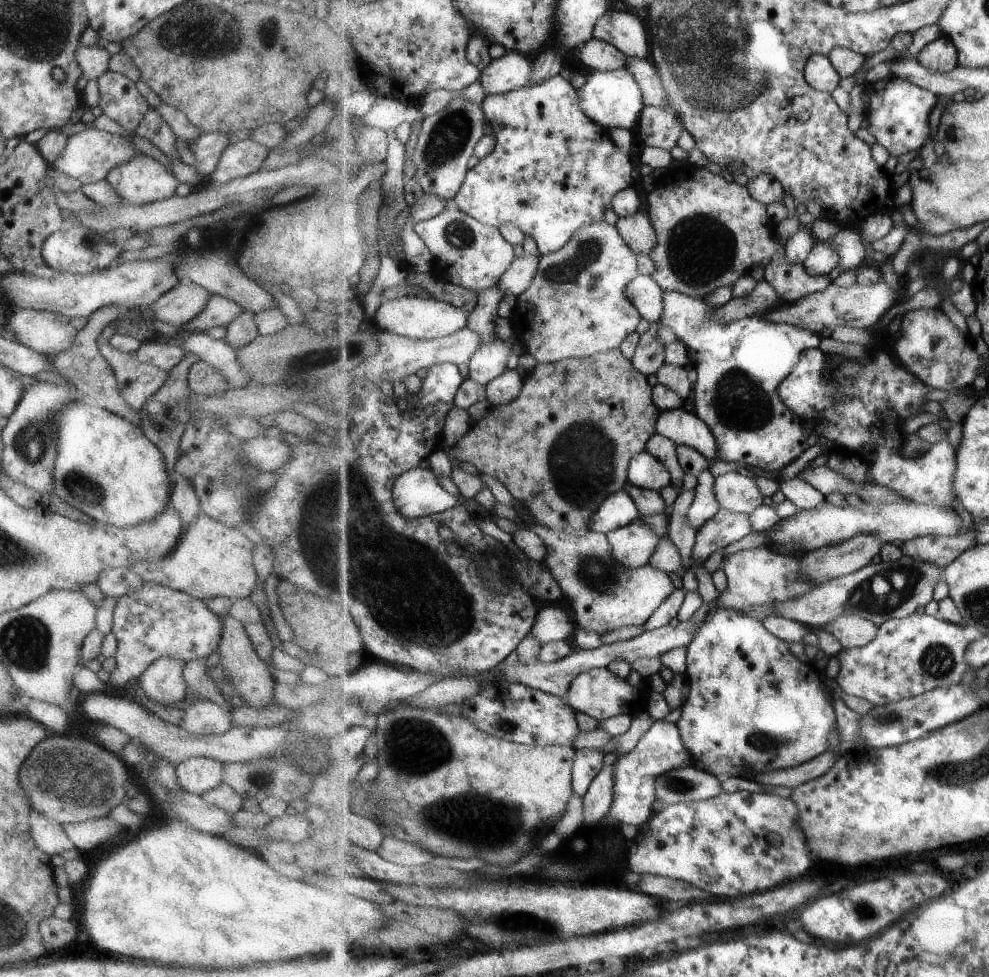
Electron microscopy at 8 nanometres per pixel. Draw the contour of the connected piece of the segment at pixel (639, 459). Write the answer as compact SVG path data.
M644 451L632 459L629 480L637 487L661 491L673 482L673 474L661 460Z

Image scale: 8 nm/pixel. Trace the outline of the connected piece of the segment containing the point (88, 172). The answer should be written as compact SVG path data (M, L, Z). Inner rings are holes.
M86 128L67 138L62 154L52 165L58 170L80 180L83 185L98 182L107 178L107 174L119 164L127 163L138 154L142 154L132 143L132 136L121 136L104 130Z

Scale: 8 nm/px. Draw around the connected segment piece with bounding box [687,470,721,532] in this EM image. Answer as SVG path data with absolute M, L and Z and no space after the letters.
M707 470L698 478L694 500L687 512L689 524L698 532L721 509L721 502L715 493L716 481L716 476L710 470Z

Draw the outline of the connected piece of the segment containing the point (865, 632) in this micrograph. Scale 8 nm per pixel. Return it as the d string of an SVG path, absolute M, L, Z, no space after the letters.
M841 616L824 629L832 633L846 649L868 646L879 635L880 627L868 619Z

